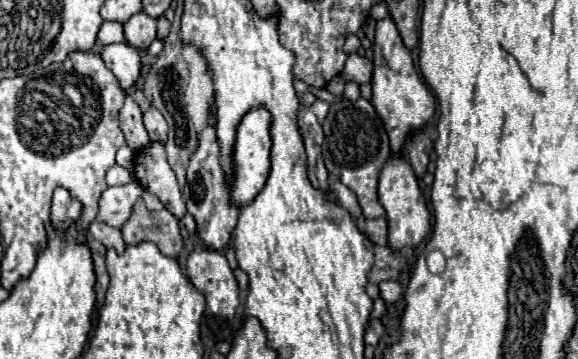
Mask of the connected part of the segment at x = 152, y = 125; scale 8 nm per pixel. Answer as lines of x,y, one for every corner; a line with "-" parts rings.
150,107
146,113
144,113
144,127
150,135
152,141
160,141
160,143
166,143
166,135
168,135
168,125
166,125
166,119
162,117
162,113
156,109
156,107

